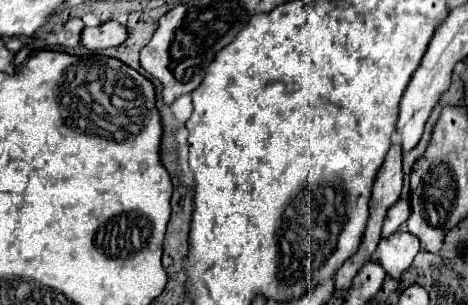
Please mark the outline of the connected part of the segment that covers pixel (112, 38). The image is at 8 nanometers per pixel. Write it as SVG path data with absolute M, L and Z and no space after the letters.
M107 21L97 27L85 27L81 35L81 43L87 49L107 49L107 47L121 45L127 37L129 37L127 25L119 21Z

